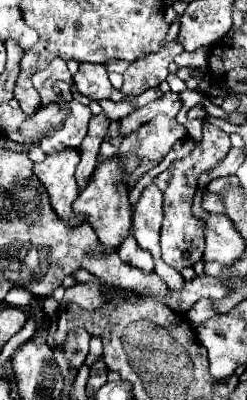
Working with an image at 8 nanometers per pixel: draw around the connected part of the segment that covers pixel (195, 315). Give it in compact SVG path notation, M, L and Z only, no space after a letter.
M203 299L193 305L192 309L187 311L187 319L194 324L190 324L191 327L198 327L203 321L217 316L218 313L212 308L210 299Z

